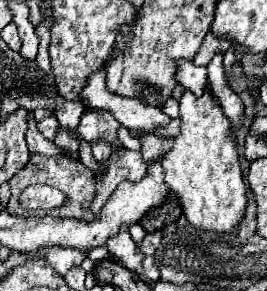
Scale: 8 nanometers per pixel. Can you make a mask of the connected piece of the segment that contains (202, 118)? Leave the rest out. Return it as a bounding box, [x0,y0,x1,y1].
[140,90,248,234]

